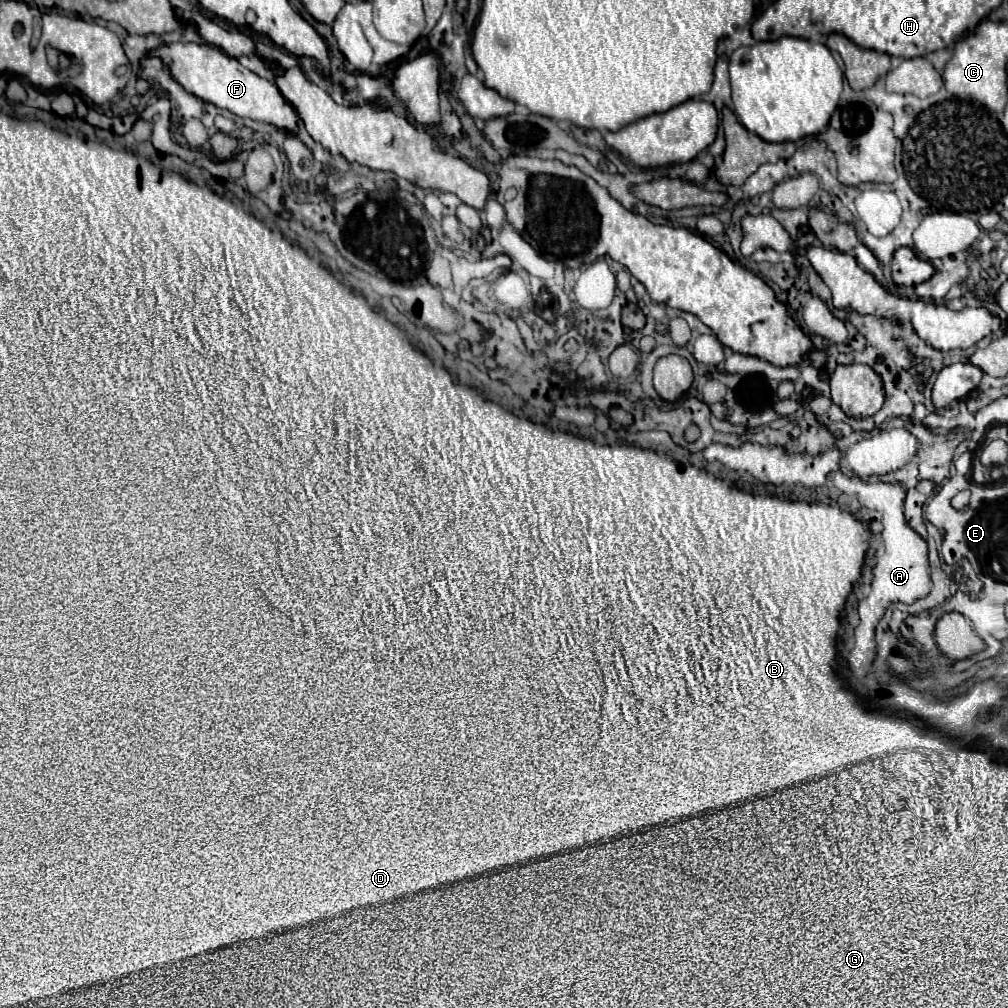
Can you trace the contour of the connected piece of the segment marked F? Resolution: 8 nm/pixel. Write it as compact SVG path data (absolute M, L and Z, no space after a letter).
M163 43L159 49L145 51L145 57L157 57L169 69L171 79L179 83L183 89L201 97L207 103L213 103L219 109L231 111L243 119L255 119L263 123L271 123L277 129L287 133L297 131L297 115L293 107L279 93L275 83L261 79L253 71L245 69L237 59L229 57L225 51L207 45L207 43Z

